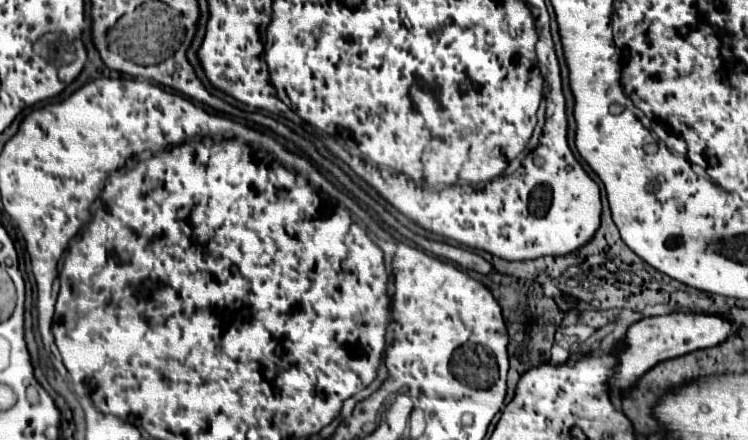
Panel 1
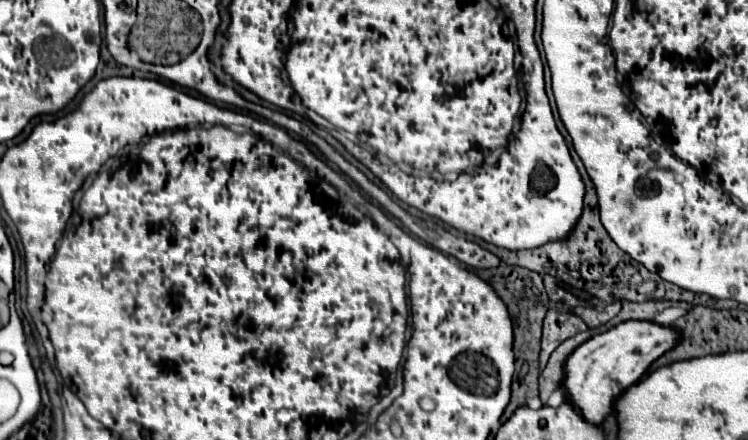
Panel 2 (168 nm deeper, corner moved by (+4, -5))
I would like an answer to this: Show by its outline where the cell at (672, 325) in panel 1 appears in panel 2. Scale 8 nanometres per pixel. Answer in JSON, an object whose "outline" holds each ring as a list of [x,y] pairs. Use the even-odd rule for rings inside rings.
{"outline":[[[622,322],[608,332],[596,334],[582,342],[564,364],[562,386],[566,388],[566,400],[578,408],[578,412],[590,422],[600,424],[610,412],[614,400],[632,384],[636,384],[650,364],[676,344],[678,336],[672,328],[652,322]]]}

